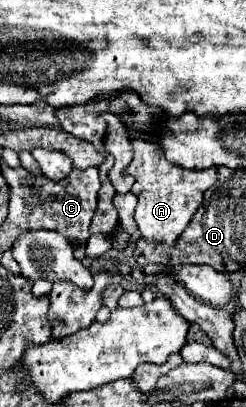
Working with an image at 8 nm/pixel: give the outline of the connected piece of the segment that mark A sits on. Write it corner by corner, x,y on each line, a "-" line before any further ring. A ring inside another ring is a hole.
144,141
136,149
132,163
126,167
126,171
136,179
136,183
132,185
132,193
138,197
134,219
138,223
140,233
146,239
172,245
180,237
180,233
188,227
190,219
200,207
204,191
216,183
216,169
212,167
212,169
188,171
184,167
172,165
166,161
164,153
158,147
154,149
154,145
148,145
-
148,149
154,153
148,153

